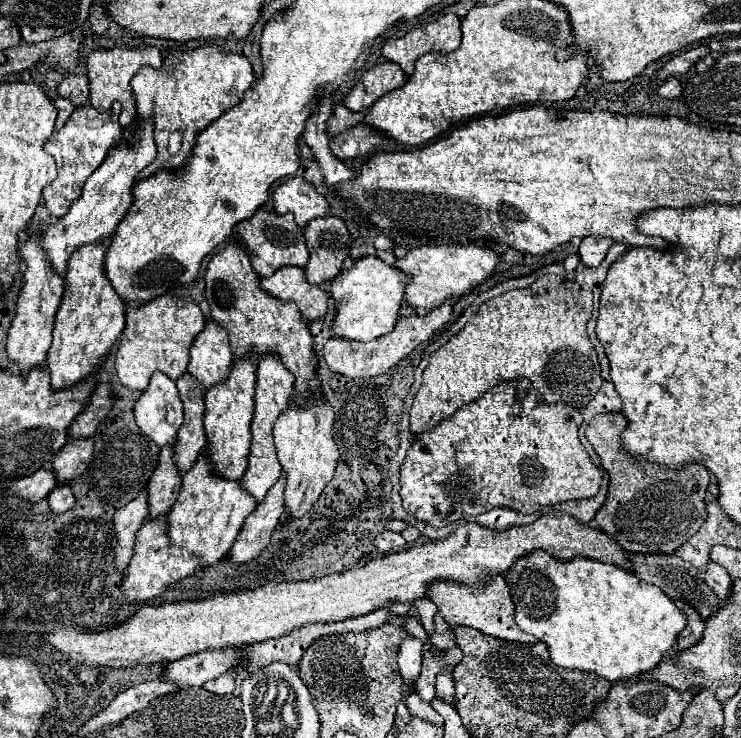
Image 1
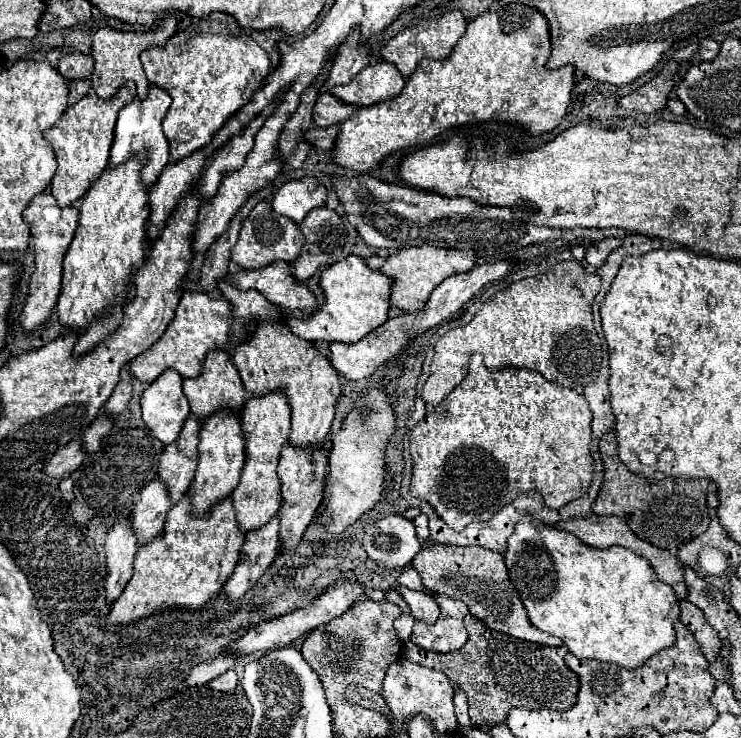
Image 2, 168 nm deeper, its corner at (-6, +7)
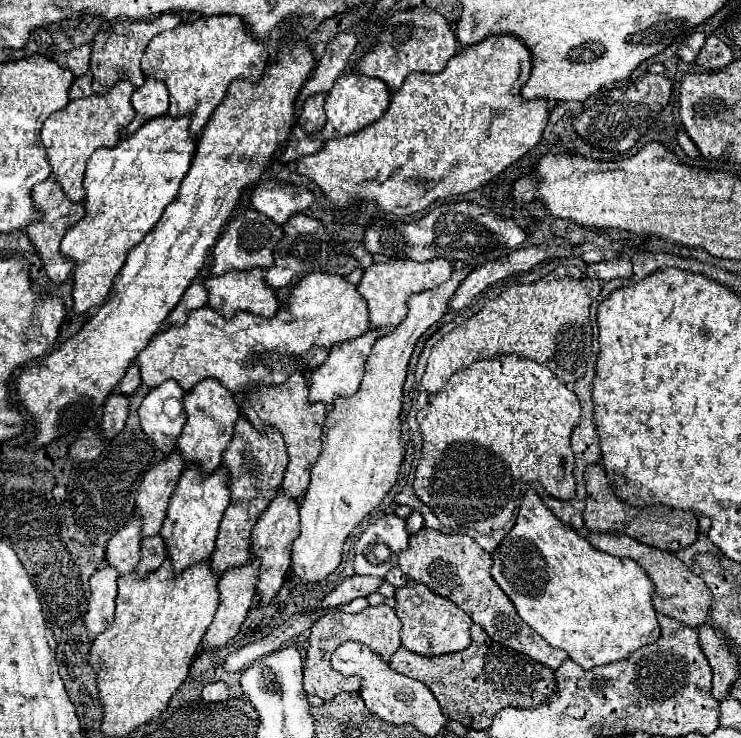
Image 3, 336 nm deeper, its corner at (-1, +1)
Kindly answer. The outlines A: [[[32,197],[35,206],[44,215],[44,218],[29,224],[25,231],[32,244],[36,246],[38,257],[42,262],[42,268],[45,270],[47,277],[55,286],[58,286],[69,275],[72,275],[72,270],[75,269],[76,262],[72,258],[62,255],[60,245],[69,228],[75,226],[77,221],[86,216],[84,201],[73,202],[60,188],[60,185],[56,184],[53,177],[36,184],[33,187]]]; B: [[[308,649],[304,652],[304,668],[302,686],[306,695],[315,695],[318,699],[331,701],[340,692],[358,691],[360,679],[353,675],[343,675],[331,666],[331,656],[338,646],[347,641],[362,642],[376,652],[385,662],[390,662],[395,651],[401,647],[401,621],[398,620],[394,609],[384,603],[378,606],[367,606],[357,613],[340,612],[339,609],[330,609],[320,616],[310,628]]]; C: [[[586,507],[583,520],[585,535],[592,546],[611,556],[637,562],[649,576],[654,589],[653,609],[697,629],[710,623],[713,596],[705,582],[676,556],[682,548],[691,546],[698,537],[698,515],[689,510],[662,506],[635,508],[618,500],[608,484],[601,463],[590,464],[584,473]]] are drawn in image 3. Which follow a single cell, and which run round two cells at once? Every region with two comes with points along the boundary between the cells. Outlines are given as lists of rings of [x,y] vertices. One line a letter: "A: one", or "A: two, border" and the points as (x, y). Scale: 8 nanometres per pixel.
A: one
B: one
C: two, border (585, 532), (625, 533), (650, 546), (675, 553)

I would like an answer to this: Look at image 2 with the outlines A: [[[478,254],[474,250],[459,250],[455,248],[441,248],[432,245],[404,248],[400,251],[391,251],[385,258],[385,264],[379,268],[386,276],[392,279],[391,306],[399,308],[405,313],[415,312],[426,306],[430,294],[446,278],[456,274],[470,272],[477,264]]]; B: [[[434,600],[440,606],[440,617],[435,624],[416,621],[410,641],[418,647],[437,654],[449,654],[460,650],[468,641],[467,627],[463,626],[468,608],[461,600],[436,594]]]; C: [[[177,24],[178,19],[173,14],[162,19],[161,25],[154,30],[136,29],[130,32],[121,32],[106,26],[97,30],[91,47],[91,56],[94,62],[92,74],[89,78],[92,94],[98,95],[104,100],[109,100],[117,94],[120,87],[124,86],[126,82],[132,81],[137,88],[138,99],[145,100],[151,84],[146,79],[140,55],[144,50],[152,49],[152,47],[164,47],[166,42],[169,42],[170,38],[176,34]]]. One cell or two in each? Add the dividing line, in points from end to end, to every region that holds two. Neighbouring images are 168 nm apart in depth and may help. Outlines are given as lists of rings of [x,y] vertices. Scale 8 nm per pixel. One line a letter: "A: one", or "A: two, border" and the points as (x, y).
A: one
B: one
C: one

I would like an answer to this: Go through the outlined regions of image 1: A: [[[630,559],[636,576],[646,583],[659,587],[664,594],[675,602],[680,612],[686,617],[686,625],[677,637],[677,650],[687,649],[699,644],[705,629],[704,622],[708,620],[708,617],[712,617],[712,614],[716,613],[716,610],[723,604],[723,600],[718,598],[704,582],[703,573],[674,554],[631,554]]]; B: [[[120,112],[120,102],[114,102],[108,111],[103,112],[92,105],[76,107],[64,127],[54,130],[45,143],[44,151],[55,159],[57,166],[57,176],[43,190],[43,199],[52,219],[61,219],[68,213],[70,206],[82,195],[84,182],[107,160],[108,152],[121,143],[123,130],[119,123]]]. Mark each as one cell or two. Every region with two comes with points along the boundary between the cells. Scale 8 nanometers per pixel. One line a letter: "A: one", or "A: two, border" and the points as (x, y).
A: two, border (674, 601), (679, 599), (687, 602), (697, 612), (703, 622)
B: one

